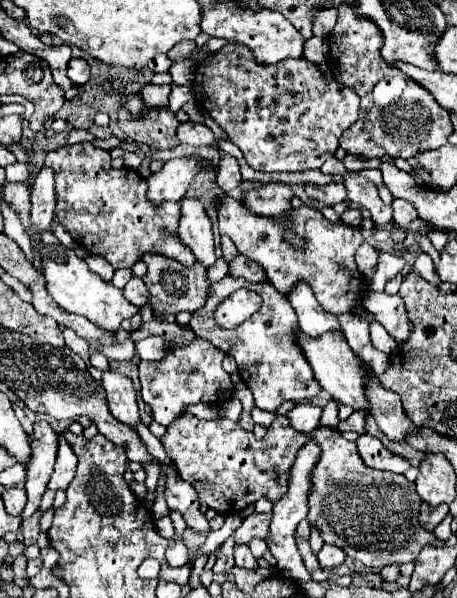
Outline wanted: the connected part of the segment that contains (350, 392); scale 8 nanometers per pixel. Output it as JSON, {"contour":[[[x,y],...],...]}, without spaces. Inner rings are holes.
{"contour":[[[328,331],[320,335],[318,339],[310,339],[304,333],[296,333],[296,345],[302,349],[306,361],[310,363],[316,381],[322,385],[324,391],[328,391],[336,401],[350,405],[352,409],[368,409],[368,401],[364,397],[364,377],[366,373],[360,369],[360,361],[346,343],[346,337],[342,331]]]}

